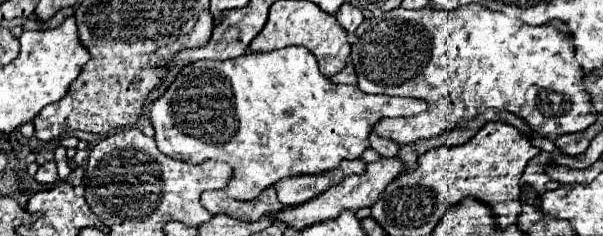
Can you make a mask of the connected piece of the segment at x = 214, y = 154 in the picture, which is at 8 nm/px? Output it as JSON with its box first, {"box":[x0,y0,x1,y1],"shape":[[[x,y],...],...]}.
{"box":[150,46,428,200],"shape":[[[290,46],[262,54],[252,52],[222,62],[198,60],[188,64],[180,70],[166,94],[152,102],[150,120],[156,130],[154,140],[162,154],[188,164],[200,164],[204,160],[226,162],[234,170],[226,194],[234,200],[254,200],[278,180],[300,174],[322,174],[334,170],[342,160],[360,158],[362,152],[370,148],[368,136],[380,118],[418,116],[424,110],[428,110],[428,104],[418,98],[366,94],[358,86],[334,84],[320,74],[310,50]]]}

